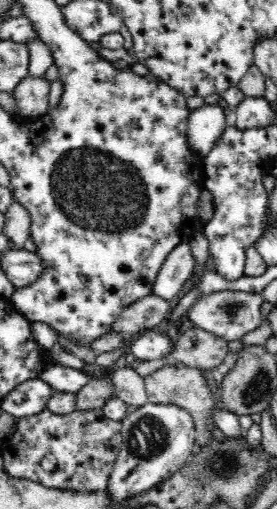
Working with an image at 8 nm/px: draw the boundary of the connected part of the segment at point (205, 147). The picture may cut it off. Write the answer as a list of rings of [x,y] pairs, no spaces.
[[[218,104],[203,105],[195,109],[188,119],[187,137],[192,152],[202,159],[221,139],[227,125],[225,111]]]

